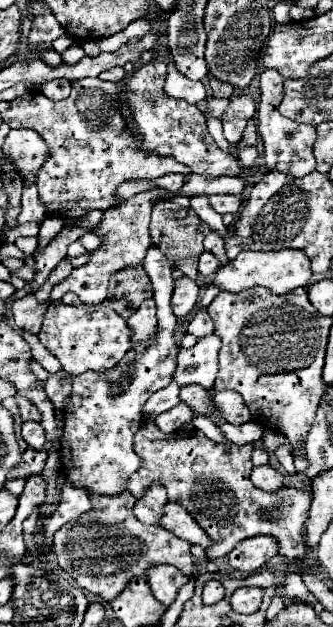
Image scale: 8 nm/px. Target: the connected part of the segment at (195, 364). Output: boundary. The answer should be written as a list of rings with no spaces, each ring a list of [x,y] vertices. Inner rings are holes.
[[[209,334],[197,340],[197,344],[189,350],[181,348],[177,356],[177,370],[173,380],[179,386],[201,384],[205,388],[213,388],[217,378],[217,352],[221,348],[221,338],[217,334]]]

